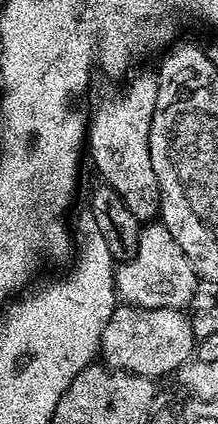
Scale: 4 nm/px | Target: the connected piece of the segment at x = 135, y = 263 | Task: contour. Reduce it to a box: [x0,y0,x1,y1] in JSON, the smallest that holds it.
[115,223,199,310]

